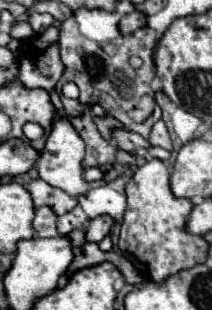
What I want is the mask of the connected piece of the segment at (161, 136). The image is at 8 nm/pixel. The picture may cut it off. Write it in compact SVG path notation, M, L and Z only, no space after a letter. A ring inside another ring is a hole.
M159 120L153 130L151 130L151 136L149 136L149 142L153 146L161 146L165 150L171 150L171 140L169 140L169 134L167 134L167 128L163 124L163 120Z

